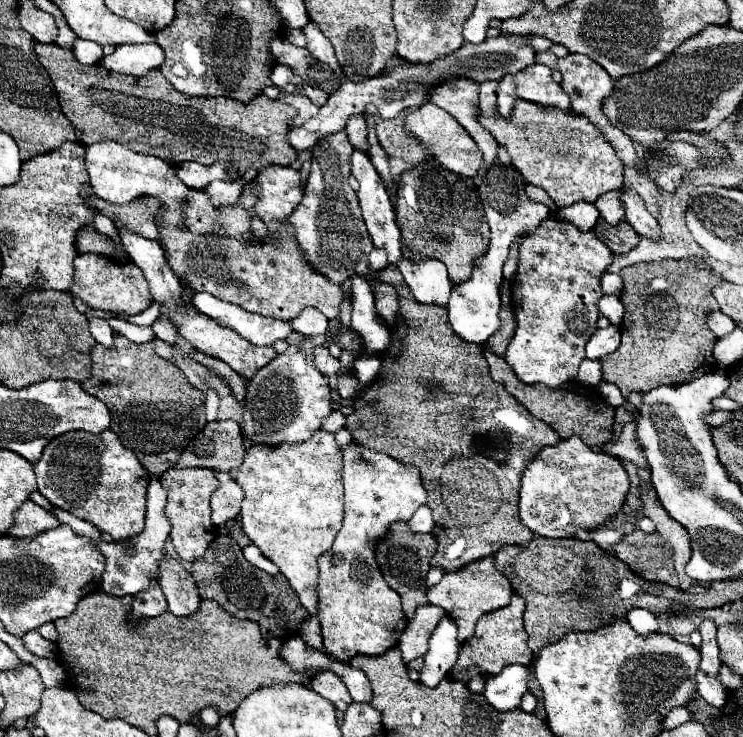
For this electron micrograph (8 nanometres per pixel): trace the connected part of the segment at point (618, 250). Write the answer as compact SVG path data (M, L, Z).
M598 220L594 232L614 254L628 254L640 242L640 236L628 222L620 226L610 226L606 220Z

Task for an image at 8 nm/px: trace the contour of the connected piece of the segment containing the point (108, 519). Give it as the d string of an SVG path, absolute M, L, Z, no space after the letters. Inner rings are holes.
M84 430L56 436L46 444L42 458L34 464L34 472L38 492L46 496L52 506L64 508L94 524L114 540L126 540L142 532L150 476L138 462L136 454L124 448L112 430L104 430L100 436Z

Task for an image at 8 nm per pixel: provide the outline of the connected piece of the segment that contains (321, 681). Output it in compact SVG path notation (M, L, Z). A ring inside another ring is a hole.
M318 672L318 674L312 678L310 686L316 688L316 692L318 692L322 698L330 700L330 702L332 702L336 708L340 708L340 710L346 710L346 706L352 702L352 698L348 696L348 690L344 688L342 680L336 678L332 672Z

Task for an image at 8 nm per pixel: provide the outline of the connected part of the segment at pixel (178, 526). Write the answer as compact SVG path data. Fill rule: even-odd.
M182 468L182 470L166 470L164 476L160 476L160 482L164 490L168 492L168 504L166 504L166 516L172 522L172 544L182 560L194 562L204 556L208 544L216 538L216 526L210 520L210 496L216 490L216 478L214 472L208 468Z

